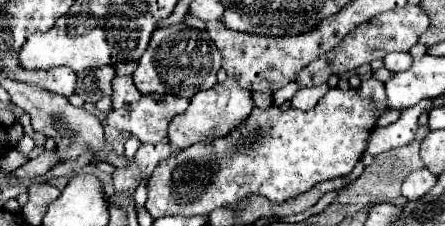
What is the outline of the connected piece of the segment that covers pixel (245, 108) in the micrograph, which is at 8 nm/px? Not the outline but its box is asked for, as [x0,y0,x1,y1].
[168,82,254,152]

